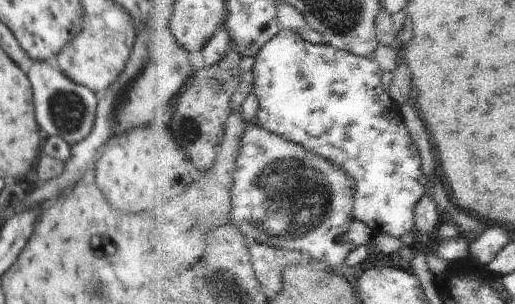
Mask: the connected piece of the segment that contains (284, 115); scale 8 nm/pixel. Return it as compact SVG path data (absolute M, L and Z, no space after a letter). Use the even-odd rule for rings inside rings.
M283 28L258 54L253 70L256 74L254 94L260 101L257 117L259 118L259 122L261 122L261 126L265 126L267 130L271 130L275 132L275 134L281 134L281 136L285 136L285 138L292 139L293 142L297 142L297 144L303 144L303 146L307 146L309 150L313 150L313 152L317 152L317 154L321 154L321 156L325 156L325 158L333 158L333 162L337 162L341 168L349 170L349 174L351 174L353 178L357 178L357 219L365 222L373 230L374 234L383 232L398 238L403 238L405 234L416 231L416 210L417 206L420 205L420 202L425 198L428 192L427 184L429 183L429 177L424 171L421 147L414 138L412 130L409 128L402 107L393 100L388 86L383 82L385 70L381 68L381 63L378 60L365 58L364 56L353 54L353 52L337 48L333 45L323 46L315 44L314 42L304 39L297 32Z

